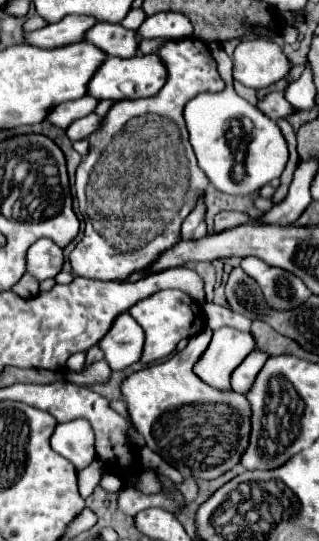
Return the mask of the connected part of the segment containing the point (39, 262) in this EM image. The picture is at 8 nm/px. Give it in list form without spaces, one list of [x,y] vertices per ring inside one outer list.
[[[50,238],[36,240],[28,250],[28,274],[36,276],[40,282],[54,278],[64,264],[62,248]]]

